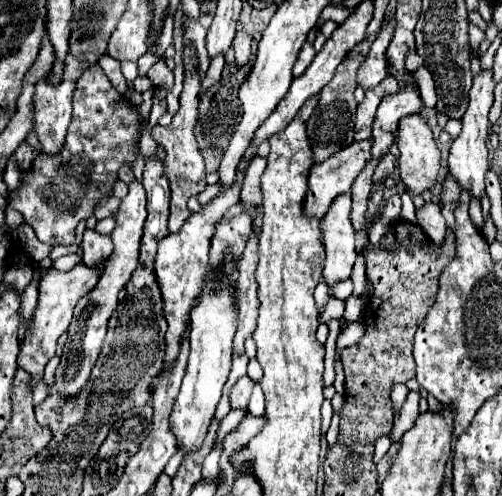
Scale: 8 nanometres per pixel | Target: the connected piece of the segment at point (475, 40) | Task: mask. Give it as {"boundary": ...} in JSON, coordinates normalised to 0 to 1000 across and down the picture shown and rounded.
{"boundary":[[[936,48],[936,93],[940,93],[940,113],[952,117],[952,97],[956,97],[956,85],[968,77],[968,69],[948,56],[944,48]]]}

